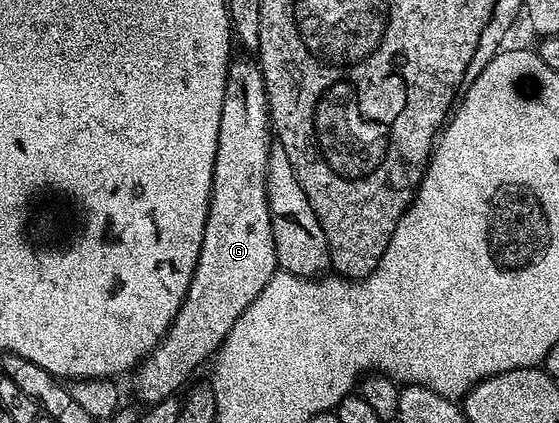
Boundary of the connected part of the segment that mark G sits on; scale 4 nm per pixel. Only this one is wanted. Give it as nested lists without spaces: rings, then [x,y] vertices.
[[[232,59],[227,73],[225,98],[223,99],[223,105],[221,106],[221,126],[219,127],[219,137],[217,138],[217,158],[213,162],[211,201],[209,202],[209,210],[207,211],[207,221],[205,222],[205,234],[203,235],[201,254],[197,258],[197,266],[193,270],[193,278],[189,282],[189,290],[181,302],[181,310],[177,310],[177,314],[173,318],[169,330],[163,335],[162,340],[159,341],[159,345],[152,350],[149,356],[146,356],[144,360],[139,361],[133,372],[133,377],[135,376],[135,392],[140,396],[138,399],[142,401],[144,405],[150,406],[157,402],[161,402],[165,398],[175,396],[176,393],[178,393],[178,388],[181,387],[180,389],[182,389],[184,385],[188,383],[186,380],[189,379],[190,376],[206,362],[206,360],[208,363],[208,361],[214,357],[215,353],[218,352],[221,345],[223,345],[223,339],[227,337],[229,330],[233,330],[233,322],[237,322],[237,318],[241,318],[245,306],[249,306],[249,302],[253,302],[253,298],[257,298],[257,294],[261,294],[261,290],[265,290],[265,282],[269,282],[269,278],[275,276],[277,271],[277,265],[275,263],[275,243],[273,242],[273,230],[271,229],[269,202],[267,201],[267,159],[269,158],[269,150],[271,149],[272,143],[273,129],[271,127],[271,114],[267,111],[267,91],[265,90],[263,71],[261,71],[258,63],[256,63],[254,59]]]

